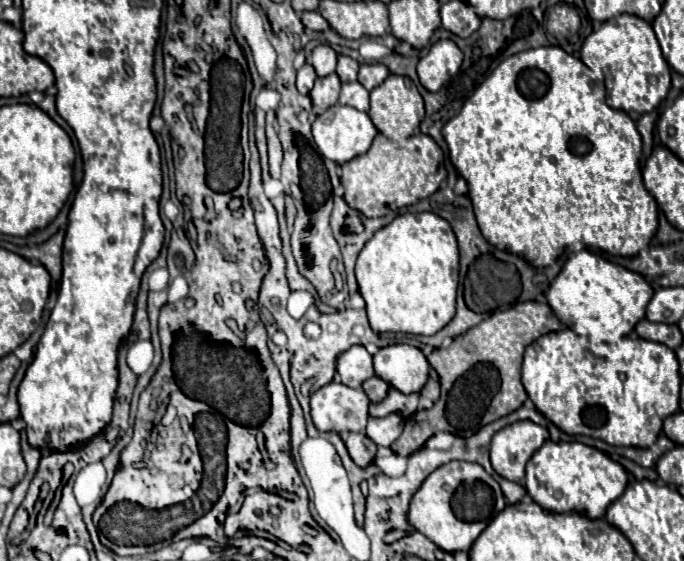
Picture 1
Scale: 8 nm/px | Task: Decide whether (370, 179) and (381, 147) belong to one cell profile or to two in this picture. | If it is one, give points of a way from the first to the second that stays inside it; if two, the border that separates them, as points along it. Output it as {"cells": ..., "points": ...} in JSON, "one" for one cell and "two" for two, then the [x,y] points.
{"cells":"one","points":[[379,165]]}

